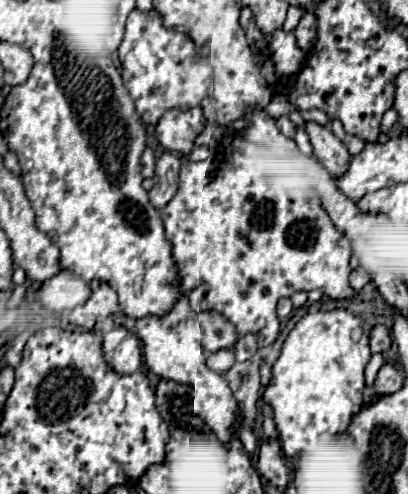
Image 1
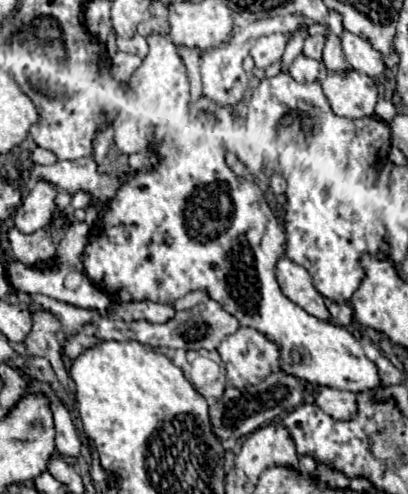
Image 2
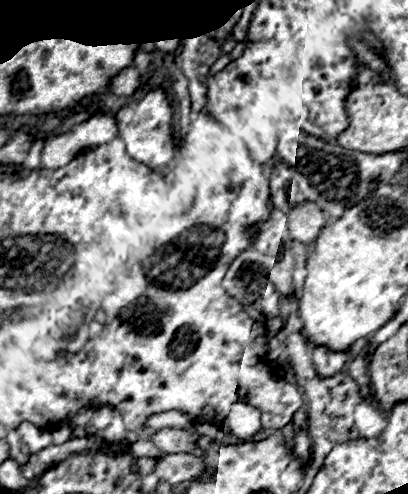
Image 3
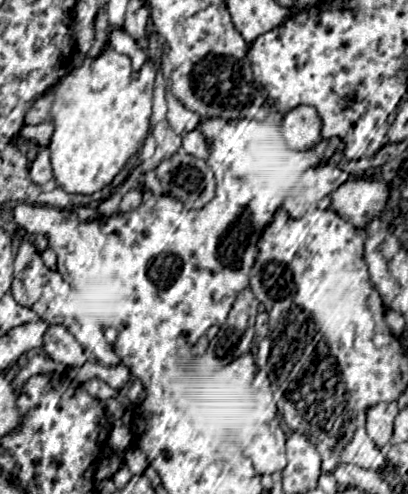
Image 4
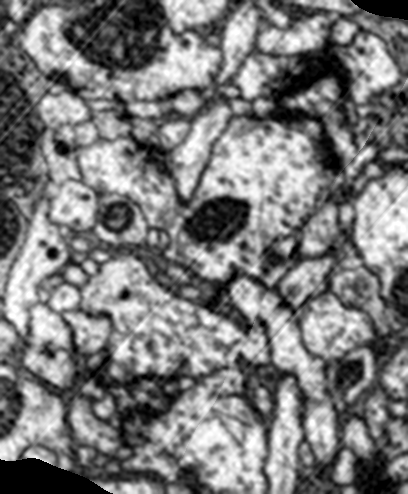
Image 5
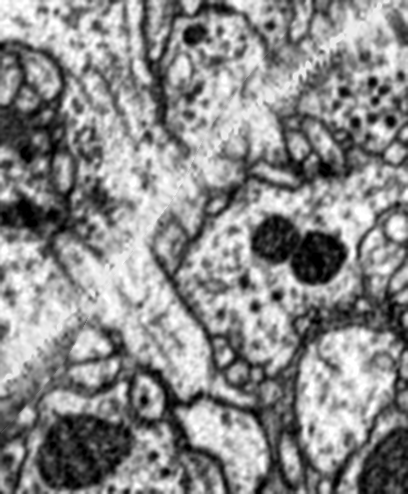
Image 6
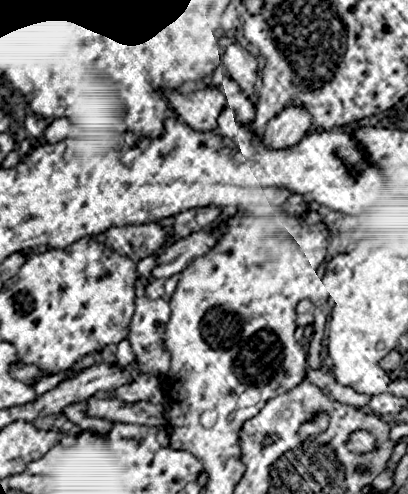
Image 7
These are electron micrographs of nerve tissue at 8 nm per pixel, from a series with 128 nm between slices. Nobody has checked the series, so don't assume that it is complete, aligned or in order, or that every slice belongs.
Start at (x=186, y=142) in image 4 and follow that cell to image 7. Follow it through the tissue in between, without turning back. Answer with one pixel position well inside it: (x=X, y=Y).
(x=296, y=206)

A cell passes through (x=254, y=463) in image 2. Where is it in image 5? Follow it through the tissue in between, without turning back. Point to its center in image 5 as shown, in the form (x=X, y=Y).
(x=398, y=374)

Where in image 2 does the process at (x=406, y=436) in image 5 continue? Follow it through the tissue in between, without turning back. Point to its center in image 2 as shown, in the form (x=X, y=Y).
(x=337, y=482)

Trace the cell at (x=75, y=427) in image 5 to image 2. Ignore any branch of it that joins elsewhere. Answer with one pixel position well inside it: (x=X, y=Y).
(x=407, y=133)

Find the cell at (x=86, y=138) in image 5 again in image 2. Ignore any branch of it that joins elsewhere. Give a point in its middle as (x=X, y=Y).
(x=138, y=45)

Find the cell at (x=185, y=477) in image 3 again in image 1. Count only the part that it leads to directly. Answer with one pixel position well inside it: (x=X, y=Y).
(x=332, y=153)

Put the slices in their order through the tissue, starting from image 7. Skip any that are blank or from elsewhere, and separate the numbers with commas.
7, 6, 1, 4, 3, 2, 5

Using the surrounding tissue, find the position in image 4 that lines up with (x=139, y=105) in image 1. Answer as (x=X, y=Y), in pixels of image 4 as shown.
(x=269, y=384)

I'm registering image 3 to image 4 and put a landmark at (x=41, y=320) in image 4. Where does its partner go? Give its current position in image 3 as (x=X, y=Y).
(x=184, y=472)

